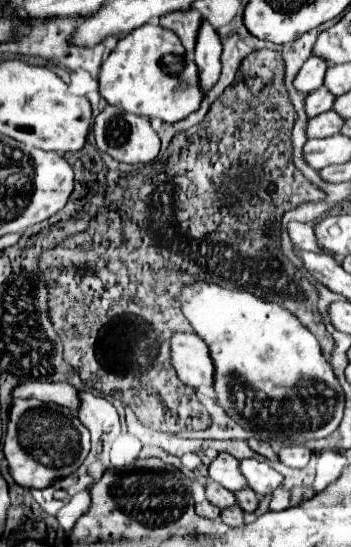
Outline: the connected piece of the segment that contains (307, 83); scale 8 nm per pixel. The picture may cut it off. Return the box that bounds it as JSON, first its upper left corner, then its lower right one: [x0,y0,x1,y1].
[295,56,327,92]

